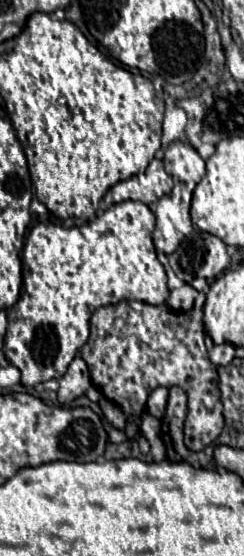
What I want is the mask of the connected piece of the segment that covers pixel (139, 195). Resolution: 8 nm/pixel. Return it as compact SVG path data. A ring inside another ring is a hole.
M154 158L142 175L118 182L110 192L113 203L130 199L149 205L162 196L168 195L173 185L172 178L168 177L164 171L162 161Z

